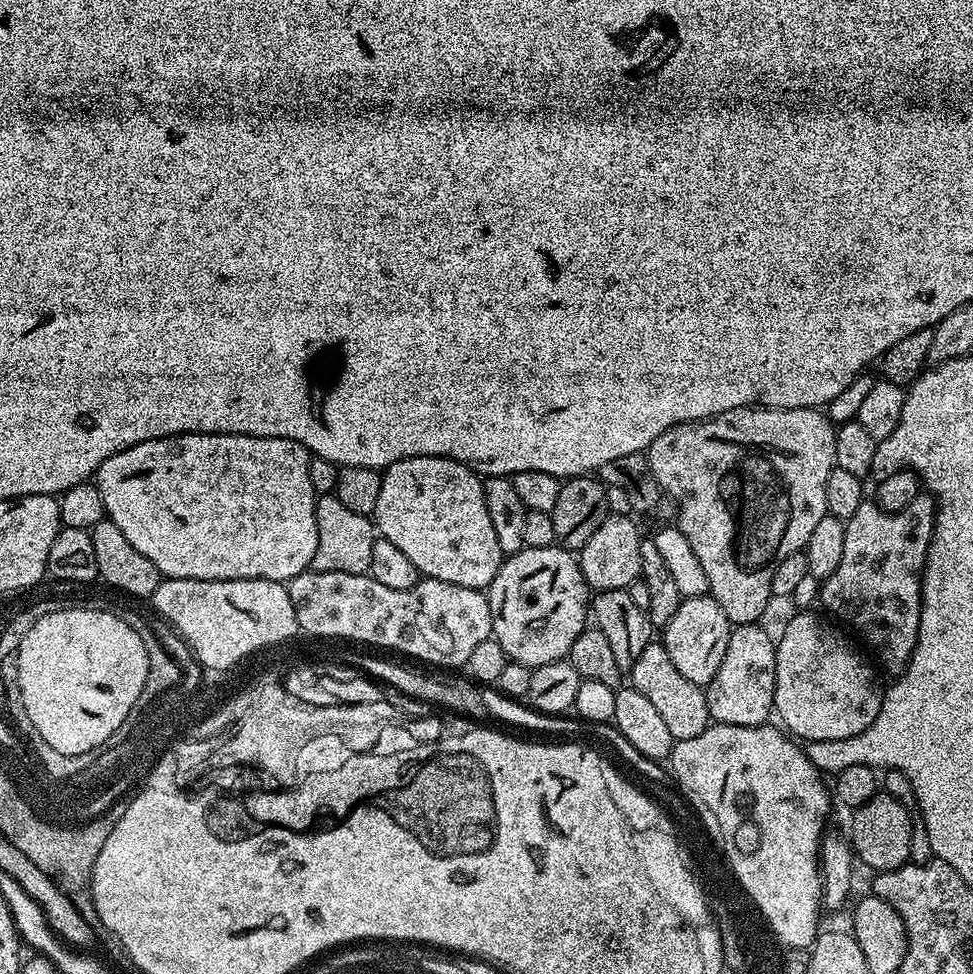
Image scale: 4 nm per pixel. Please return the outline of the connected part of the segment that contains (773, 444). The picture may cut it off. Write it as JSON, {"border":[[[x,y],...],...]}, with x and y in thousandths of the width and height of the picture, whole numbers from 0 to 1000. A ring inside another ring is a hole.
{"border":[[[755,419],[749,423],[743,423],[732,427],[729,431],[712,431],[710,435],[694,435],[687,439],[664,462],[668,483],[672,483],[672,491],[676,491],[676,499],[679,506],[689,508],[695,512],[695,526],[699,529],[697,540],[701,548],[705,548],[705,556],[713,565],[717,577],[726,588],[728,606],[742,622],[742,630],[750,642],[776,641],[782,634],[781,631],[789,624],[789,616],[794,615],[793,594],[797,583],[804,577],[804,573],[812,573],[812,569],[823,566],[826,557],[832,552],[837,540],[845,536],[845,532],[851,529],[849,520],[849,491],[853,491],[853,483],[859,479],[857,470],[857,450],[859,439],[850,426],[843,419]]]}

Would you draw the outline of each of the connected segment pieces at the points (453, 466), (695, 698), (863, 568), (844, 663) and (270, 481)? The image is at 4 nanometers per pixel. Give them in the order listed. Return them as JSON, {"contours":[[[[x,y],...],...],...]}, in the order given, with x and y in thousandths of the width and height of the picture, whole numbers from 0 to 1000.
{"contours":[[[[418,468],[394,482],[391,494],[395,501],[388,503],[388,520],[384,527],[390,549],[405,556],[405,561],[425,577],[433,592],[480,604],[501,605],[512,589],[516,568],[504,528],[499,525],[497,493],[479,477],[458,468]]],[[[669,659],[660,667],[660,671],[650,684],[647,695],[650,695],[649,706],[656,708],[656,713],[662,714],[676,729],[676,734],[689,748],[692,761],[714,758],[716,754],[721,754],[721,749],[728,747],[730,736],[727,709],[711,700],[709,696],[705,696],[693,684],[692,677],[686,671],[681,660]]],[[[947,507],[939,511],[939,515],[935,515],[935,520],[931,520],[922,526],[912,526],[906,524],[904,518],[899,515],[890,515],[886,520],[882,520],[875,532],[868,537],[869,556],[865,560],[865,578],[861,581],[861,585],[857,585],[857,589],[853,589],[853,593],[846,597],[843,601],[842,619],[847,619],[846,627],[848,629],[856,628],[863,637],[868,637],[886,656],[892,660],[891,668],[895,670],[901,679],[905,678],[911,685],[917,689],[917,692],[924,692],[933,685],[935,676],[939,671],[939,663],[943,655],[943,639],[946,638],[946,592],[950,590],[950,578],[954,572],[954,562],[958,555],[958,542],[962,539],[962,514],[957,508]]],[[[819,627],[802,657],[800,653],[795,731],[799,736],[802,734],[801,742],[826,762],[878,758],[878,754],[886,754],[902,737],[906,702],[900,699],[897,679],[887,668],[884,670],[861,646],[854,645],[846,631],[837,629]]],[[[192,444],[186,448],[169,448],[164,452],[151,452],[145,456],[134,458],[124,464],[119,464],[105,474],[105,478],[98,487],[97,496],[99,502],[105,507],[105,515],[107,516],[110,533],[115,534],[117,540],[121,540],[121,544],[125,544],[125,548],[129,548],[129,552],[137,559],[138,565],[142,565],[142,569],[150,569],[150,573],[154,573],[154,577],[158,577],[158,581],[163,585],[165,592],[179,595],[287,595],[295,598],[302,594],[306,589],[318,586],[321,574],[323,573],[323,565],[327,565],[327,540],[325,539],[325,515],[327,510],[323,499],[319,499],[319,487],[317,486],[318,471],[319,466],[311,458],[306,454],[295,452],[294,450],[242,448],[240,446],[232,446],[231,444]]]]}

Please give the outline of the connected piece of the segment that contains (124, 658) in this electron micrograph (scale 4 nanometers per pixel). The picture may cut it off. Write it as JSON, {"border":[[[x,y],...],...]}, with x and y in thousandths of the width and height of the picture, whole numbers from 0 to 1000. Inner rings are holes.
{"border":[[[60,626],[58,629],[47,630],[45,634],[40,634],[39,639],[32,643],[28,648],[27,653],[23,656],[22,663],[17,666],[14,672],[14,681],[18,688],[18,704],[23,708],[23,725],[27,725],[27,733],[31,733],[31,741],[35,741],[35,749],[39,749],[39,754],[42,755],[47,762],[51,762],[51,766],[55,766],[55,770],[60,770],[64,774],[88,774],[88,770],[97,770],[101,765],[107,763],[112,755],[124,745],[125,737],[129,737],[140,727],[142,721],[142,715],[146,713],[147,704],[150,701],[150,694],[152,688],[152,671],[150,665],[146,661],[146,655],[143,648],[135,646],[131,637],[126,637],[123,632],[119,632],[116,628],[106,628],[105,626]]]}

